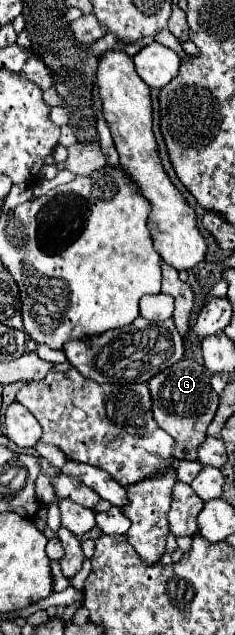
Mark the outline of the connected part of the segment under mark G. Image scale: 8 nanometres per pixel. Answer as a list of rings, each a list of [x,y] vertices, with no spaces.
[[[180,359],[176,365],[164,369],[148,383],[152,393],[152,413],[160,429],[176,439],[178,459],[198,459],[198,447],[206,439],[206,427],[218,409],[218,393],[210,385],[210,375],[194,359]]]

